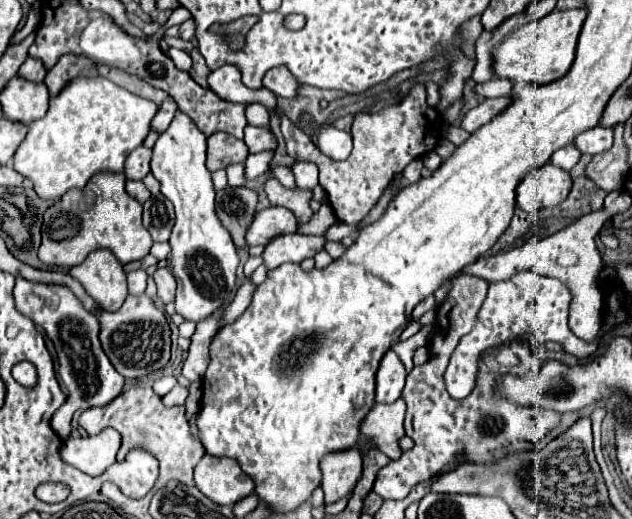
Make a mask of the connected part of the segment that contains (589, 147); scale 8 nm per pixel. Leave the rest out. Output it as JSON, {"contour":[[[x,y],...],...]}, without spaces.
{"contour":[[[594,126],[586,132],[582,132],[576,140],[574,146],[582,152],[582,154],[602,154],[606,150],[612,148],[612,128],[602,128],[602,126]]]}

